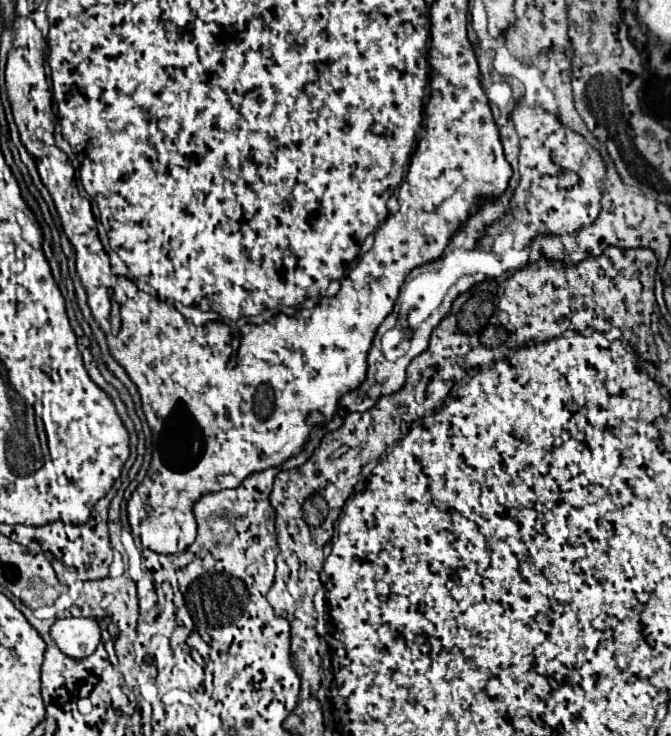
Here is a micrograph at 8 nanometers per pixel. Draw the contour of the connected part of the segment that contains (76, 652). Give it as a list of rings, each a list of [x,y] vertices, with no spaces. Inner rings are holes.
[[[63,618],[51,626],[51,638],[71,658],[85,658],[101,642],[101,628],[93,618]]]

